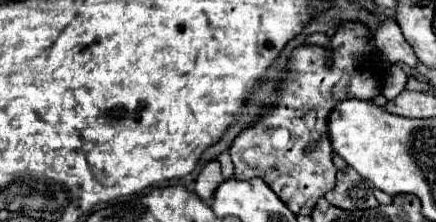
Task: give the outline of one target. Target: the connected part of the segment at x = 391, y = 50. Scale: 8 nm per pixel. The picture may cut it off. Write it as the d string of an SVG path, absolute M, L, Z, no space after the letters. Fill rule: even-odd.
M385 19L375 31L375 47L391 61L405 63L411 71L417 69L417 57L411 45L405 41L399 25L391 19Z

